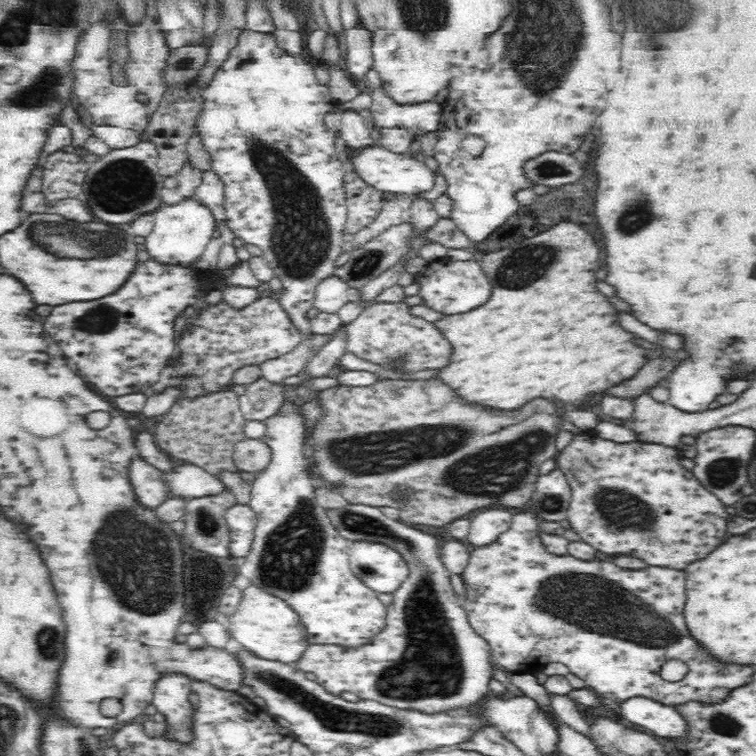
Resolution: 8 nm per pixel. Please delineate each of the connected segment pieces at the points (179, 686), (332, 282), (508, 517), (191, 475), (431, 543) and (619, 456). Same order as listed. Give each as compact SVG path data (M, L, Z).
M166 674L152 689L150 705L154 706L156 714L164 718L164 723L157 729L161 741L179 746L188 746L194 742L196 706L189 699L191 682L179 674Z
M335 276L321 280L313 297L313 306L318 312L336 314L350 300L350 288Z
M482 508L476 510L474 516L470 516L472 528L467 539L474 545L492 542L498 534L510 528L512 524L512 512L508 508Z
M182 464L172 472L165 474L170 492L186 497L216 496L224 494L229 488L214 474L199 466Z
M341 503L340 505L329 505L323 507L323 511L326 517L328 517L329 523L334 527L334 530L345 539L351 541L370 541L370 542L380 542L380 544L388 544L392 548L396 549L407 562L410 570L410 576L402 581L396 588L392 591L392 600L390 604L384 605L383 621L384 626L381 627L376 634L369 636L364 642L359 645L342 645L340 643L308 643L302 658L297 660L293 665L305 672L312 672L316 676L315 681L328 689L331 693L340 694L343 691L350 691L356 694L358 698L369 698L376 702L383 703L387 706L396 706L398 708L419 708L419 710L424 711L436 711L436 710L454 710L454 707L464 707L470 706L474 707L480 699L489 692L488 682L492 678L492 670L490 669L491 659L489 658L489 650L485 645L484 640L482 640L472 629L469 628L466 622L466 617L464 611L458 605L458 596L454 594L453 589L450 585L449 570L443 565L440 557L438 557L438 551L440 548L436 546L436 538L432 538L430 534L422 532L422 530L414 530L406 524L402 524L402 520L396 520L388 518L381 513L379 507L366 506L362 504L351 504L351 503Z
M575 433L574 438L562 450L556 452L553 457L556 462L555 468L558 469L566 479L569 488L569 505L567 506L566 520L570 523L571 528L580 535L584 542L590 543L596 550L606 554L632 554L633 557L640 558L646 565L656 565L661 567L674 568L682 570L690 562L706 558L708 552L716 550L722 542L726 542L726 526L728 526L728 512L726 506L712 494L711 490L706 490L703 483L698 482L699 478L692 474L688 468L680 464L682 457L681 451L664 444L646 442L626 442L626 444L616 444L610 440L604 440L595 433Z

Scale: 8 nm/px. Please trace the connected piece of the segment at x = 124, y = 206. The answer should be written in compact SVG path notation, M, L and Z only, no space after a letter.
M138 141L126 148L110 149L108 154L87 163L80 199L94 220L102 220L108 225L127 224L164 205L160 198L164 179L157 167L153 144Z

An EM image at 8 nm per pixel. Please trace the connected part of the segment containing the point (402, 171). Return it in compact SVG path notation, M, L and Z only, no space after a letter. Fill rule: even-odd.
M366 148L351 155L351 164L358 175L372 188L394 195L415 195L428 192L434 184L434 173L423 160L410 154L392 154L383 148Z

